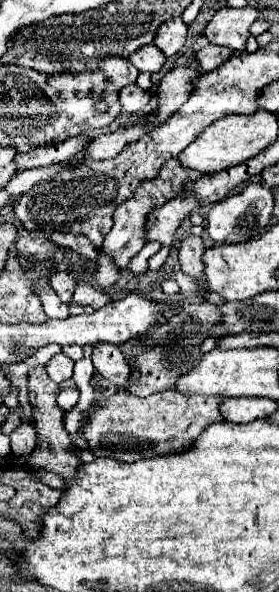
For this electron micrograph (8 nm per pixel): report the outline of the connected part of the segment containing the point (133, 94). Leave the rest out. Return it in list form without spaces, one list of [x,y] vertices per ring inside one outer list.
[[[136,83],[134,85],[126,85],[120,89],[120,103],[122,103],[122,109],[130,115],[136,115],[136,113],[142,113],[148,103],[152,99],[152,91],[150,89],[142,89],[138,87]]]

